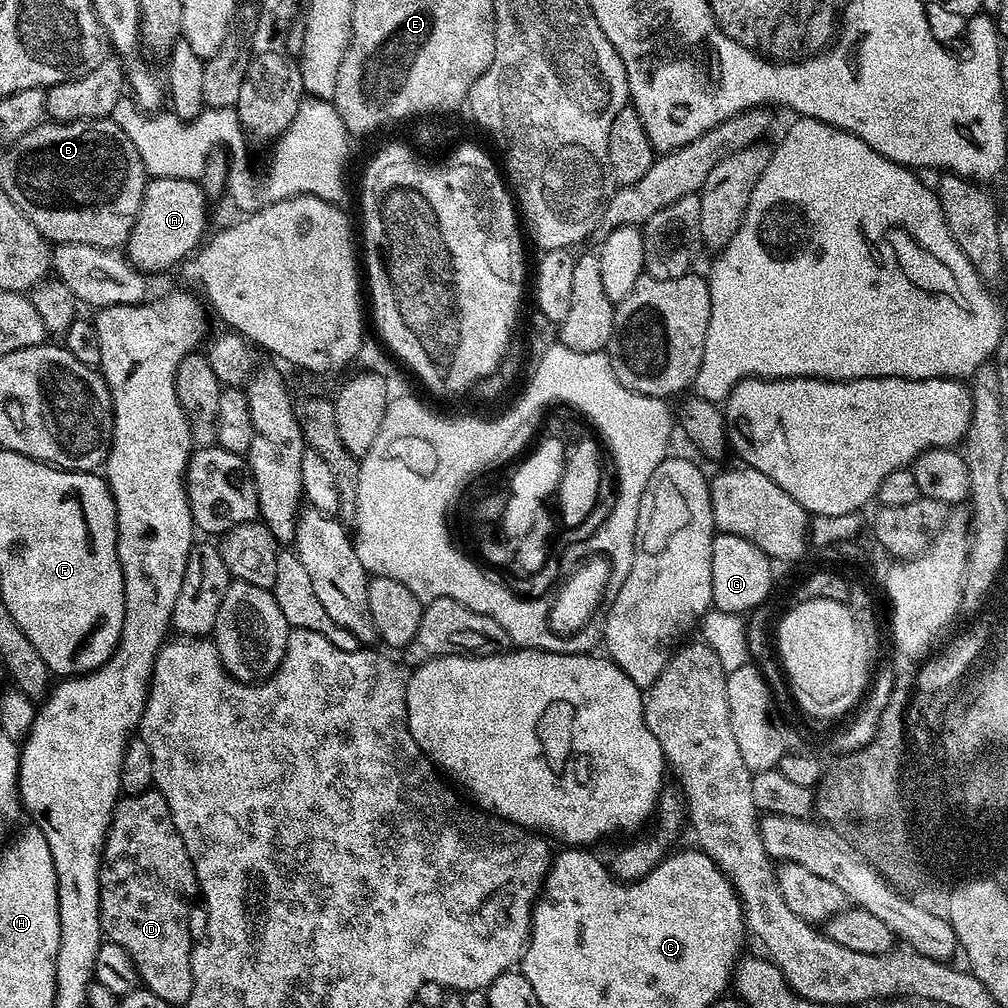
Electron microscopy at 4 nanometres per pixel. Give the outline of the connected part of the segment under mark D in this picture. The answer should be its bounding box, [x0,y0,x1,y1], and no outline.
[100,790,198,1006]

